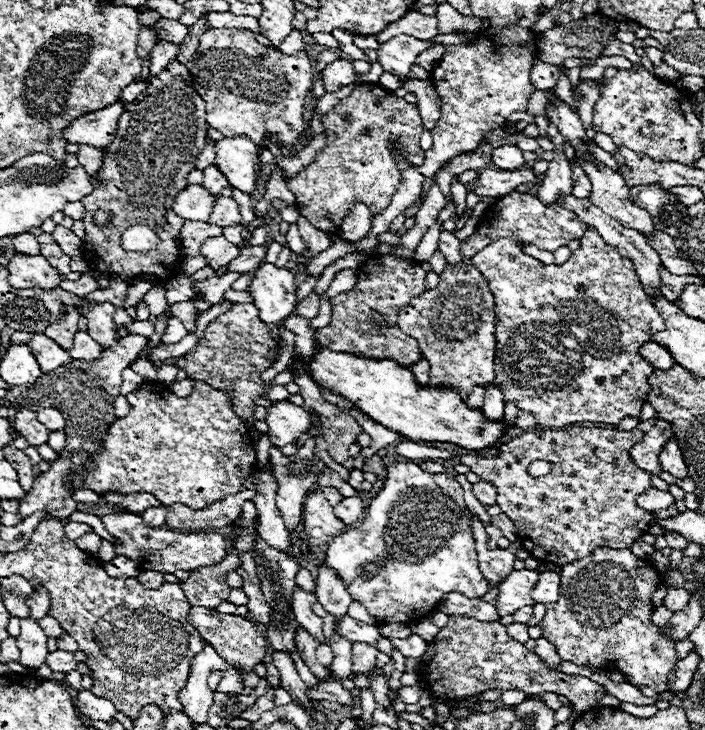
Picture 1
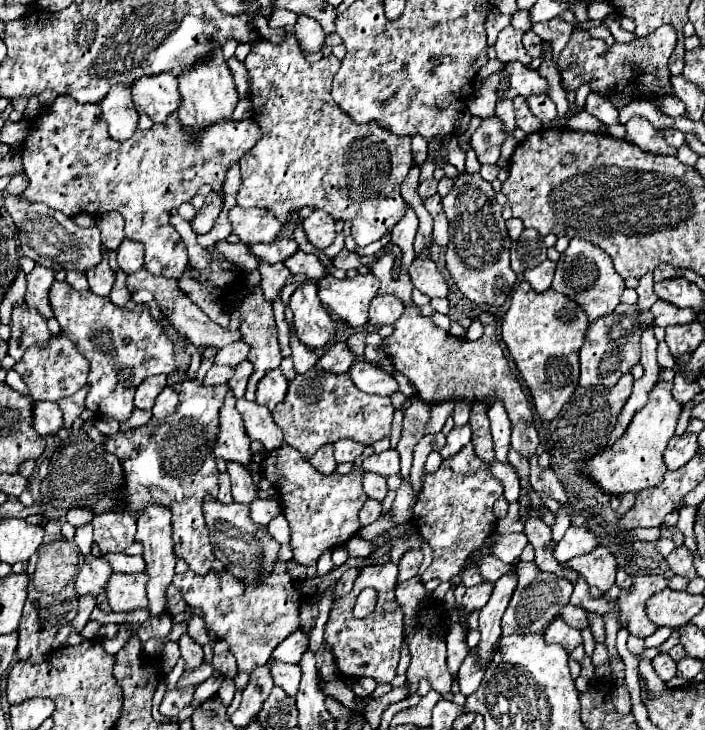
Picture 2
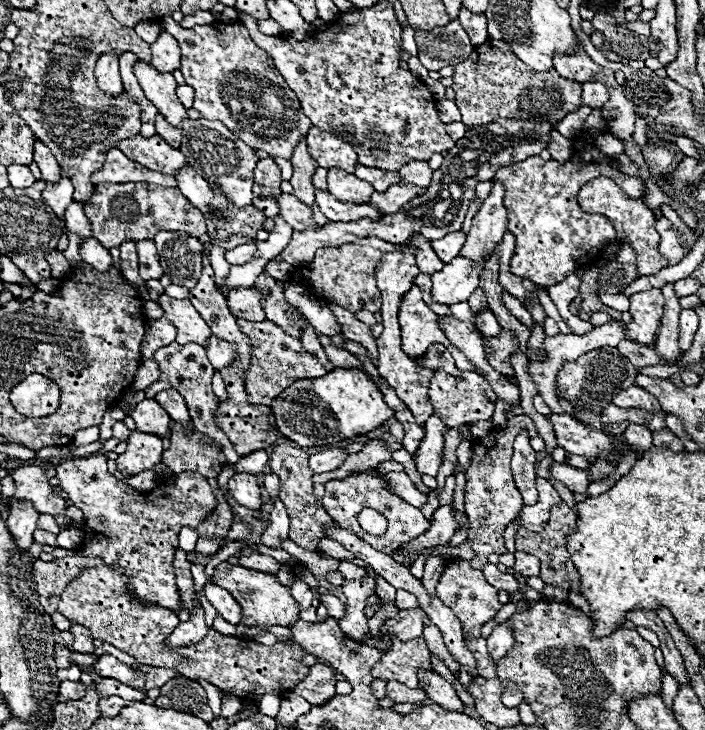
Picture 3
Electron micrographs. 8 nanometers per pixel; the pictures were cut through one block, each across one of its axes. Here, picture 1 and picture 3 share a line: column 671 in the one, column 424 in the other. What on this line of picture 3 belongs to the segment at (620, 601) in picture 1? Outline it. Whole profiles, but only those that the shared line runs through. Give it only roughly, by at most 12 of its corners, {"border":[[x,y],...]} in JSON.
{"border":[[423,637],[390,638],[374,664],[378,680],[420,688],[418,670],[432,670]]}

